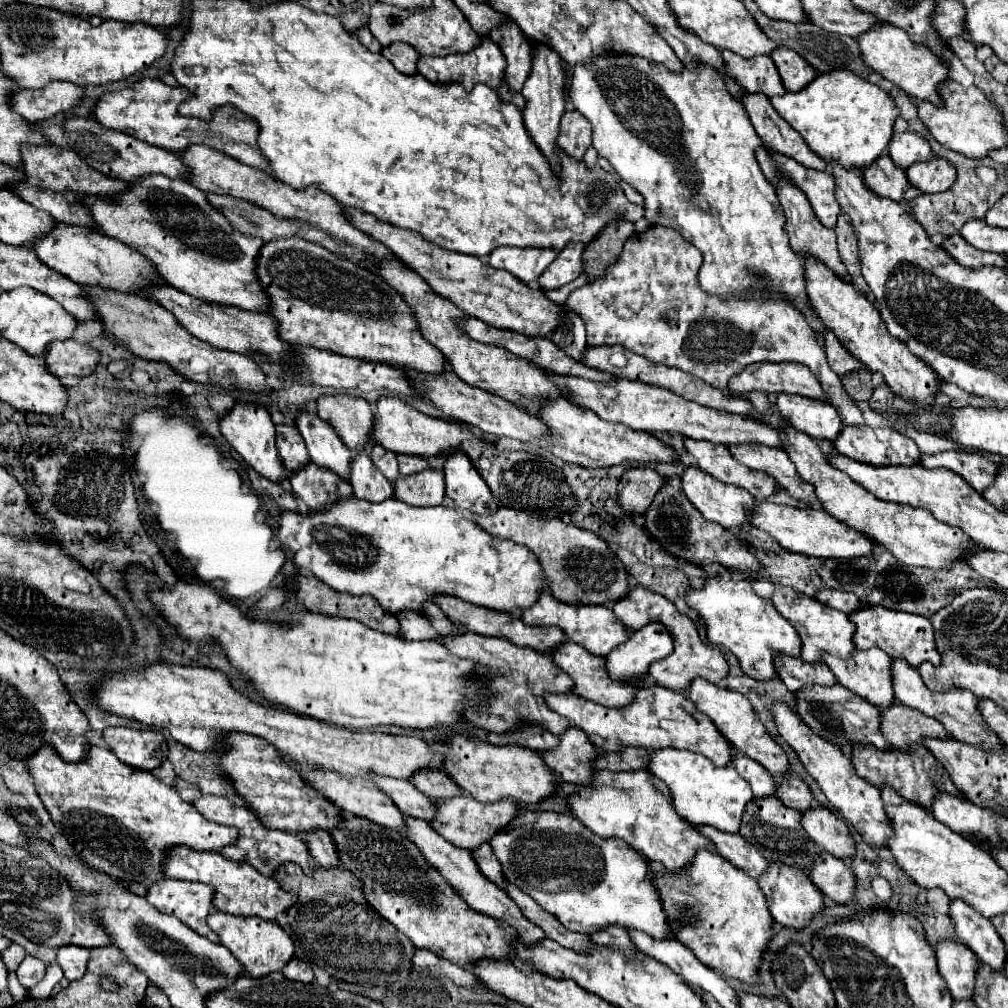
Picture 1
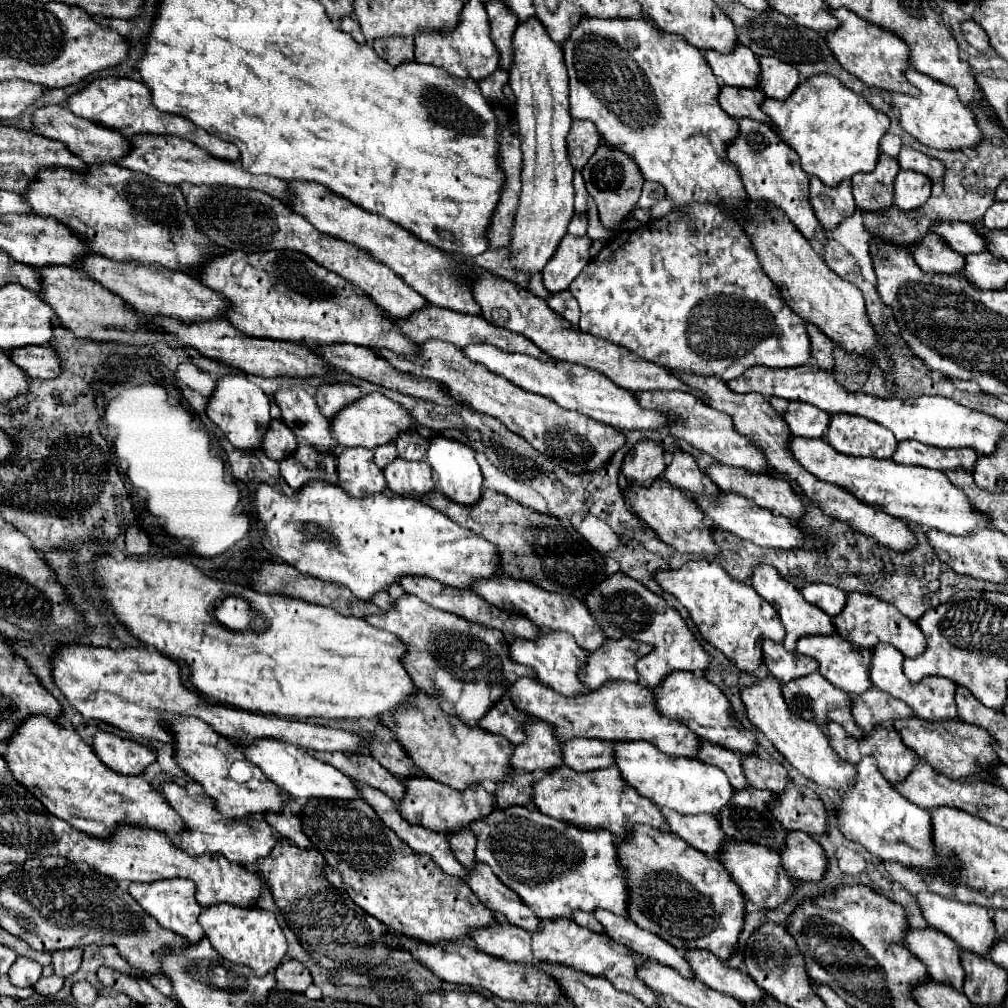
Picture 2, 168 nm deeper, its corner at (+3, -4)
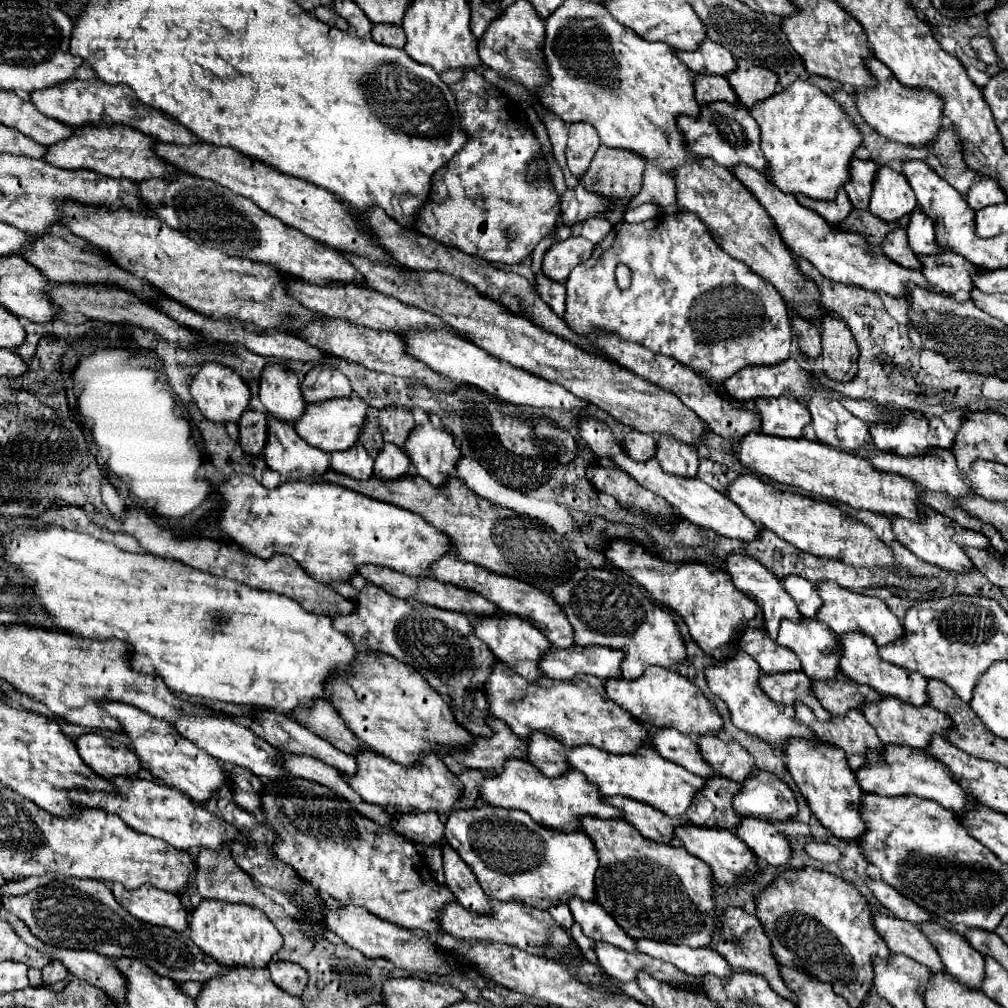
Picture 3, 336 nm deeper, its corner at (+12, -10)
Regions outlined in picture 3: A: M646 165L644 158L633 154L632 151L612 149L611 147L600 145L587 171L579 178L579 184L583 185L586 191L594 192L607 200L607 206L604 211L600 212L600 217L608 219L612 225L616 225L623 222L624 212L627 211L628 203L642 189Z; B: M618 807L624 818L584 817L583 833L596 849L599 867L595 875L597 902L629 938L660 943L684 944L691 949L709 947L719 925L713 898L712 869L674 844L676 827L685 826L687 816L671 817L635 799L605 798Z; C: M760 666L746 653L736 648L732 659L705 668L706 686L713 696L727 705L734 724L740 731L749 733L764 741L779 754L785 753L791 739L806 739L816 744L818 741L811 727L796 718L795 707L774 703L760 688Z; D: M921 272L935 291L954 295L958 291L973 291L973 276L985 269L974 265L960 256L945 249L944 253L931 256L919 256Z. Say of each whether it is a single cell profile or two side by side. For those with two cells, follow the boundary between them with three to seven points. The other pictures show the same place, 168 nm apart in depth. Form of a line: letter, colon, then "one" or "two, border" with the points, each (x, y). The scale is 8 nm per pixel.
A: one
B: two, border (623, 818), (643, 836), (657, 842), (673, 844)
C: one
D: one

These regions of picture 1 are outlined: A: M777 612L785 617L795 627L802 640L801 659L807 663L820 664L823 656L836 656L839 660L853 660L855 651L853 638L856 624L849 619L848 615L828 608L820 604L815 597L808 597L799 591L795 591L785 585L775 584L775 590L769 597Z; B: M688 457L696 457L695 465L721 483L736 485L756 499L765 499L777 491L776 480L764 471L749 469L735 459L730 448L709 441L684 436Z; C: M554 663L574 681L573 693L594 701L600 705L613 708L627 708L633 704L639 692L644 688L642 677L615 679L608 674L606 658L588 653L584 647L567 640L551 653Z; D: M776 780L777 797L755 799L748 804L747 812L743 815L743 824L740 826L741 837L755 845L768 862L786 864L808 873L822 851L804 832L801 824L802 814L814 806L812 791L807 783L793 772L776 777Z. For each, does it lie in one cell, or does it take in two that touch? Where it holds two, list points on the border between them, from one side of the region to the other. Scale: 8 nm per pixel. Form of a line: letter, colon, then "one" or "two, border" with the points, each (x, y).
A: one
B: one
C: one
D: two, border (776, 797), (789, 808), (802, 813)

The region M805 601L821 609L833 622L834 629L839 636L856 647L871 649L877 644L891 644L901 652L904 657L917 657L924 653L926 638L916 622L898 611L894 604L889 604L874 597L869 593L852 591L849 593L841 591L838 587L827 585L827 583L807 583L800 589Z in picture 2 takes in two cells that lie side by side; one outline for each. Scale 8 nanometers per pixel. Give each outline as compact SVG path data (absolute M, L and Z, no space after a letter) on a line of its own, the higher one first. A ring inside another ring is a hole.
M807 583L800 592L805 601L827 613L829 618L839 615L847 601L846 592L827 583Z
M852 591L846 593L847 601L839 615L831 618L834 629L839 636L856 647L871 649L877 644L891 644L904 657L917 657L924 653L926 638L916 622L898 611L894 604L889 604L869 593Z

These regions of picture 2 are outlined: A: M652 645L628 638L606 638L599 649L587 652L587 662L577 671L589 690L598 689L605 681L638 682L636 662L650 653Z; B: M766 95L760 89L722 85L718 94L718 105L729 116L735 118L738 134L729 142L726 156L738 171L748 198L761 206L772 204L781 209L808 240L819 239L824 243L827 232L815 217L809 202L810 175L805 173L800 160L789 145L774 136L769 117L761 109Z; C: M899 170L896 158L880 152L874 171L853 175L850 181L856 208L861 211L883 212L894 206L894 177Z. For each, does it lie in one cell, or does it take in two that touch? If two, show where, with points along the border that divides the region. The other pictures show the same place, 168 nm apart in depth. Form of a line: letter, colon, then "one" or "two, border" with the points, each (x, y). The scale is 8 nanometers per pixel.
A: one
B: two, border (734, 117), (749, 116), (769, 124)
C: one

